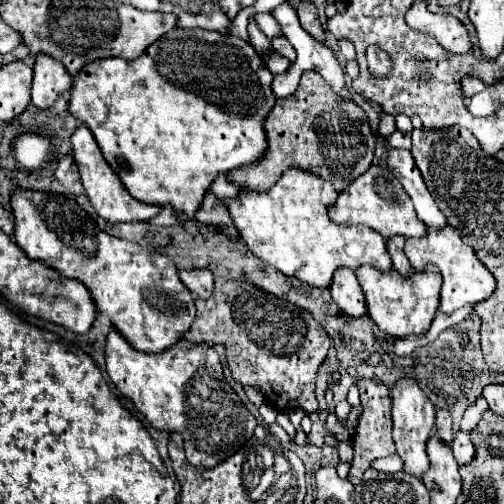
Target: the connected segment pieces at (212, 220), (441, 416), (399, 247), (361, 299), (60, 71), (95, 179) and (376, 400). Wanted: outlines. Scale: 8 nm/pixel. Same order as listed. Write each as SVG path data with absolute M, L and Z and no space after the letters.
M211 190L205 194L199 210L195 212L195 220L207 222L207 224L215 224L215 226L219 226L229 236L237 234L237 230L233 226L233 220L229 218L229 212L227 212L225 204Z
M437 408L437 434L441 440L447 444L453 440L453 430L451 430L451 414L445 408Z
M393 236L387 240L387 252L393 260L393 266L401 272L401 274L407 274L411 270L411 264L409 260L405 258L405 252L403 252L403 244L405 244L405 238L403 236Z
M337 268L337 272L333 274L333 282L329 286L329 292L331 292L333 300L337 302L337 306L345 314L349 314L353 318L367 314L365 296L363 296L357 276L351 268Z
M37 54L33 64L33 94L31 102L37 108L51 108L53 102L61 92L67 92L71 88L71 74L57 62L55 58L49 58L49 54Z
M81 124L75 130L75 134L71 136L71 142L73 142L73 158L77 162L77 168L79 168L79 174L81 174L81 182L83 182L85 194L89 196L95 212L101 218L105 218L111 224L119 224L119 222L147 222L147 220L151 220L153 216L157 216L161 212L161 206L153 206L153 204L139 202L139 200L135 200L125 190L125 186L121 184L119 176L105 162L105 158L101 154L101 148L97 146L93 134L89 132L89 128L85 124Z
M363 378L359 384L359 392L361 392L361 406L363 406L363 414L359 418L359 424L355 428L355 434L351 438L353 444L353 462L351 462L351 470L349 470L349 482L351 484L359 484L363 478L363 472L377 460L377 458L385 458L387 454L395 454L395 446L393 446L393 438L391 438L391 418L389 418L389 386L375 382L375 378Z

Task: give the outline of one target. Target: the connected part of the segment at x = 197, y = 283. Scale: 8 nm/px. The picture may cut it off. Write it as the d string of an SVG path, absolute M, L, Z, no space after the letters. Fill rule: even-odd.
M197 268L197 270L179 270L181 282L199 298L205 298L213 290L213 274L207 268Z

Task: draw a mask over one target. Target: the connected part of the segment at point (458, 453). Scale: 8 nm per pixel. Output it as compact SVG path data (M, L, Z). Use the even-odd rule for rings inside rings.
M459 430L455 434L455 440L451 442L451 450L453 450L453 456L455 456L459 466L465 466L465 464L469 464L473 460L473 444L471 444L467 432Z

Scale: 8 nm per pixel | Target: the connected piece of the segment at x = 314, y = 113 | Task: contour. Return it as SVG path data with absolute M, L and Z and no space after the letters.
M303 72L297 92L291 98L279 100L273 110L265 118L265 136L267 136L267 150L261 156L261 160L235 168L227 174L231 182L235 182L239 188L249 190L269 190L273 182L277 182L279 174L287 166L305 168L309 172L321 176L321 168L333 168L329 170L327 178L335 186L337 192L341 192L353 178L363 174L375 152L375 134L371 130L367 112L353 100L343 100L335 96L331 86L317 74L317 72Z

